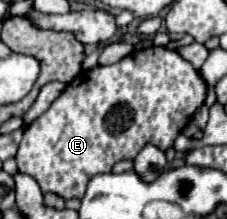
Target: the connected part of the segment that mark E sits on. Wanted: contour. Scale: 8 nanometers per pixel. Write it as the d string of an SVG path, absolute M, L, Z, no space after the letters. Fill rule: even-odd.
M148 47L130 53L114 65L98 65L82 71L62 95L42 113L32 125L24 129L20 149L16 153L18 171L36 179L44 193L56 193L62 199L84 197L84 187L98 173L110 173L120 159L134 159L148 143L166 151L184 129L188 119L206 99L206 83L196 69L184 61L174 49Z

